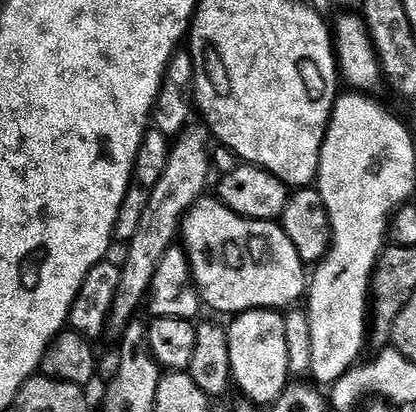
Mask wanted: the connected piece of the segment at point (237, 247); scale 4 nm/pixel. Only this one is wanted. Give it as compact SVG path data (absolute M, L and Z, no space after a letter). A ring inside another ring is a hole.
M203 195L197 198L180 223L180 239L187 257L187 265L191 282L199 296L201 304L220 313L242 313L259 309L262 306L281 310L279 300L285 300L289 305L294 305L298 297L302 298L309 292L310 278L306 275L307 266L301 260L297 249L291 243L286 232L279 222L248 219L236 214L217 198ZM252 241L262 241L266 247L266 253L260 258L247 251Z

